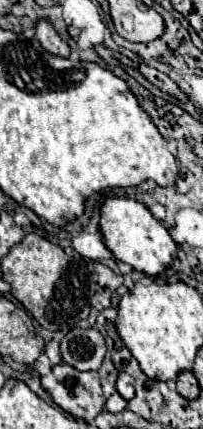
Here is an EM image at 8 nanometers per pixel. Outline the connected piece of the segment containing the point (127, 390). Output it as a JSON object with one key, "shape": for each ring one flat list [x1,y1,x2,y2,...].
{"shape":[[119,373,119,377,117,377,117,391,119,391,119,395,123,397,123,399,133,399,135,397,135,389,133,389,133,377,131,375,127,375,127,373]]}

